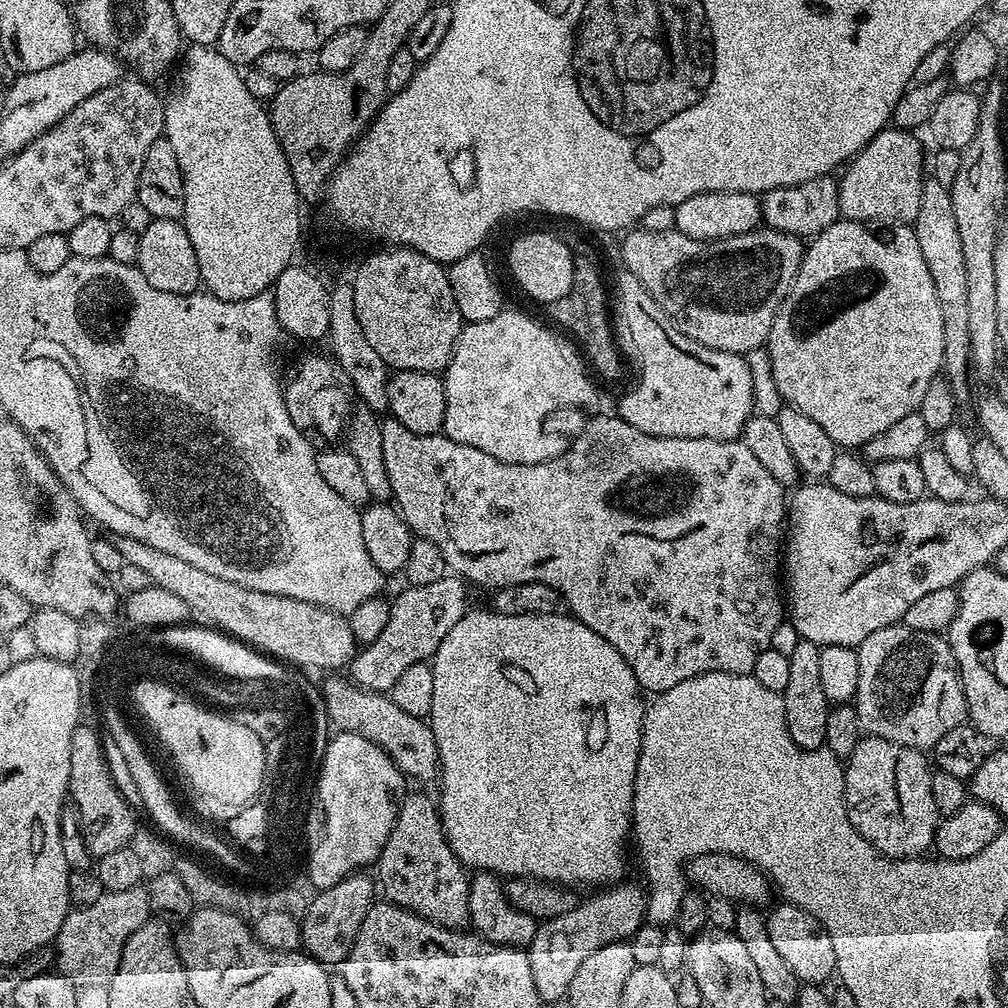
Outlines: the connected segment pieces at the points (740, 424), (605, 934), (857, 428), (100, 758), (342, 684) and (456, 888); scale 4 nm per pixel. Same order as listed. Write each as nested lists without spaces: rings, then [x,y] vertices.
[[[620,270],[616,276],[616,292],[614,288],[614,296],[620,299],[620,320],[628,327],[628,332],[632,335],[632,344],[636,347],[636,352],[640,355],[640,364],[644,369],[640,372],[640,381],[636,384],[633,392],[628,392],[620,400],[620,408],[618,414],[626,422],[630,422],[630,426],[634,426],[634,430],[642,430],[642,434],[650,434],[651,436],[661,436],[662,438],[710,438],[711,440],[740,440],[744,435],[744,427],[749,418],[754,415],[754,378],[750,378],[750,366],[747,359],[743,355],[734,352],[723,352],[722,350],[714,350],[702,346],[694,338],[690,338],[686,334],[680,332],[677,326],[669,316],[662,310],[662,306],[658,306],[658,302],[654,302],[652,295],[646,290],[646,286],[642,286],[642,282],[638,282],[638,278],[634,278],[634,274],[630,274],[627,270]]]
[[[629,882],[600,890],[588,901],[578,902],[574,910],[566,910],[558,918],[543,921],[537,927],[534,938],[526,949],[530,958],[530,968],[534,970],[534,984],[538,986],[541,1001],[563,1001],[568,987],[574,982],[574,974],[582,967],[582,962],[590,958],[594,950],[619,940],[627,941],[645,923],[648,914],[648,893],[643,887]]]
[[[839,219],[834,226],[819,234],[805,247],[804,261],[798,270],[792,289],[786,294],[782,306],[772,323],[766,345],[770,354],[770,366],[774,370],[774,384],[778,386],[781,401],[789,408],[802,410],[806,418],[818,422],[826,434],[844,450],[863,449],[874,434],[890,430],[894,422],[902,422],[906,414],[917,411],[926,395],[926,390],[935,376],[941,375],[944,366],[944,339],[942,338],[942,306],[938,294],[934,294],[934,278],[922,259],[922,249],[918,246],[915,227],[904,222],[891,226],[869,226],[858,220]]]
[[[77,726],[70,738],[70,782],[68,783],[68,796],[76,804],[80,811],[80,835],[84,838],[86,850],[94,858],[110,854],[113,850],[127,848],[133,843],[132,835],[136,832],[136,816],[133,805],[124,800],[124,796],[118,790],[114,778],[108,769],[108,763],[104,757],[102,736],[92,728]]]
[[[332,674],[324,684],[324,704],[333,729],[358,734],[379,746],[392,759],[394,766],[412,780],[432,780],[438,776],[436,743],[431,723],[427,719],[406,714],[394,706],[391,695],[359,688],[351,679]]]
[[[422,793],[399,801],[396,821],[378,861],[378,888],[391,903],[443,928],[463,929],[469,923],[470,876],[449,846],[437,801]]]

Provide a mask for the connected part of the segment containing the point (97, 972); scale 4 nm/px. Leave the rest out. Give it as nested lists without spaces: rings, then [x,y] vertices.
[[[144,886],[117,892],[103,892],[98,902],[85,908],[73,907],[62,922],[54,941],[54,964],[60,975],[70,978],[80,988],[99,984],[106,986],[118,970],[122,950],[130,934],[134,934],[134,930],[148,923],[151,911],[148,890]]]

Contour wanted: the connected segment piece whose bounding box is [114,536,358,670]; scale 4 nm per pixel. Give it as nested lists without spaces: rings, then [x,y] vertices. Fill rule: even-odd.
[[[116,536],[114,541],[124,563],[138,566],[147,574],[153,586],[170,590],[170,594],[182,598],[189,610],[195,615],[197,612],[204,619],[201,621],[227,635],[235,636],[257,652],[289,665],[297,664],[292,666],[300,670],[340,670],[343,664],[344,667],[351,665],[352,658],[358,651],[348,621],[339,612],[302,602],[298,598],[286,598],[282,594],[262,594],[258,590],[226,582],[226,578],[214,578],[214,574],[206,574],[206,570],[198,570],[198,566],[190,566],[190,562],[182,562],[182,558],[174,558],[174,554],[166,554],[164,550],[158,550],[129,536]]]

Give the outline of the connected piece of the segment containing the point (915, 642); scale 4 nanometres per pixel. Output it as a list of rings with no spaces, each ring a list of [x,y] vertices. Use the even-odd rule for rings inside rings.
[[[902,622],[891,624],[882,630],[874,630],[866,642],[856,648],[858,658],[858,690],[854,697],[856,716],[861,729],[867,735],[877,736],[907,748],[930,750],[942,738],[954,730],[954,726],[968,720],[968,703],[962,690],[960,672],[947,639],[935,632],[910,630]]]

